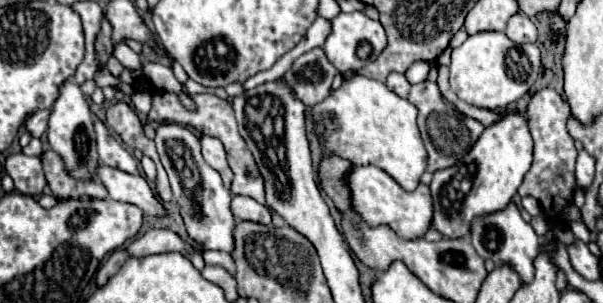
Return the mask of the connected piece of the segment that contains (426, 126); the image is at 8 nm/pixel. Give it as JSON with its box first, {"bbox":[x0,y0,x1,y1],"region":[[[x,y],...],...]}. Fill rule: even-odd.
{"bbox":[409,80,485,172],"region":[[[425,80],[425,82],[413,84],[411,92],[409,92],[409,102],[415,104],[417,110],[419,110],[417,124],[419,124],[425,148],[429,152],[429,162],[427,162],[429,172],[453,166],[457,160],[461,160],[471,150],[471,146],[479,140],[479,136],[485,130],[481,122],[477,122],[473,118],[467,118],[461,112],[457,112],[457,108],[441,96],[435,82]]]}

